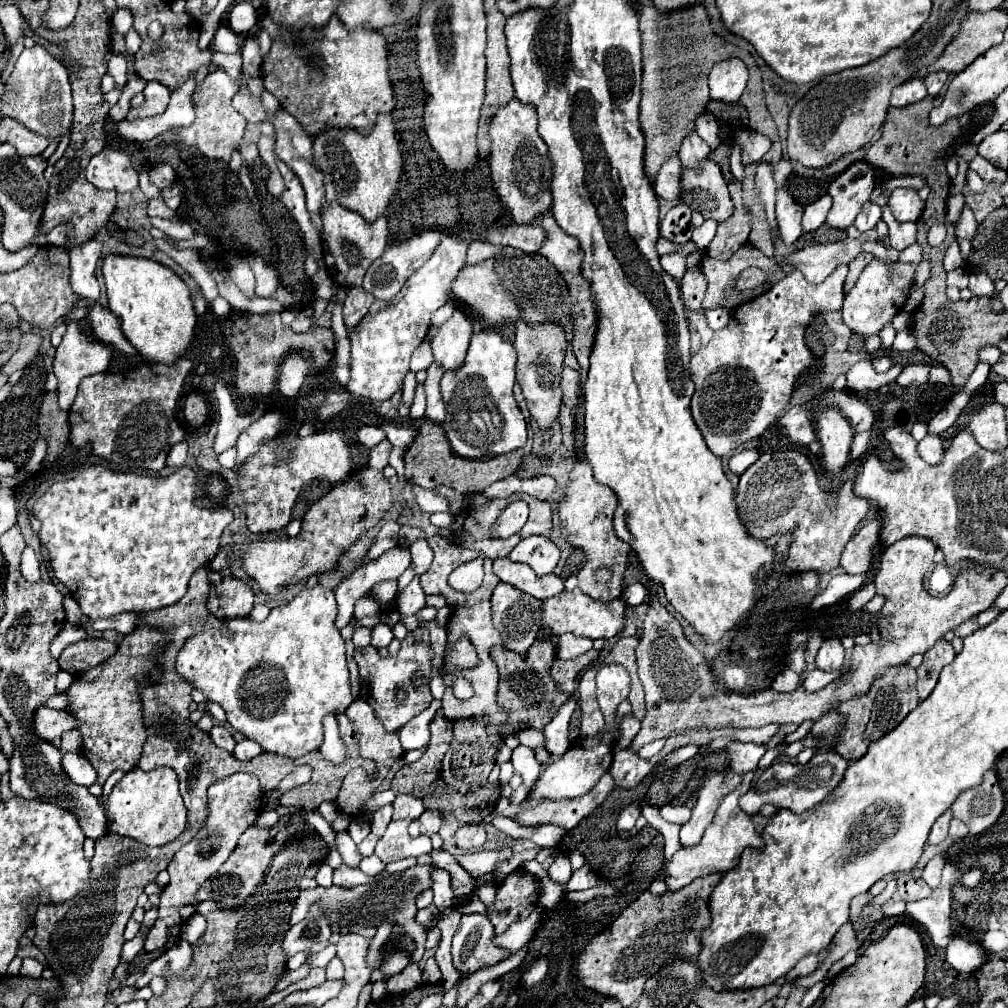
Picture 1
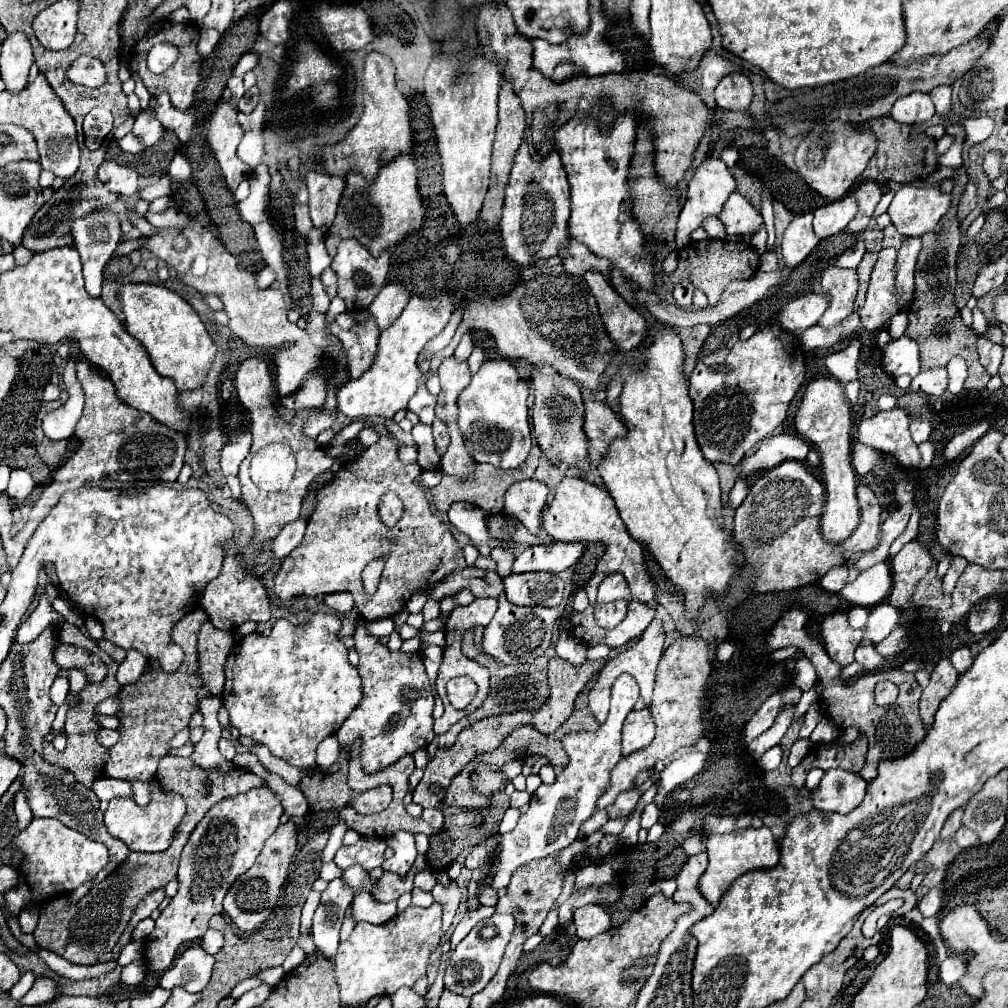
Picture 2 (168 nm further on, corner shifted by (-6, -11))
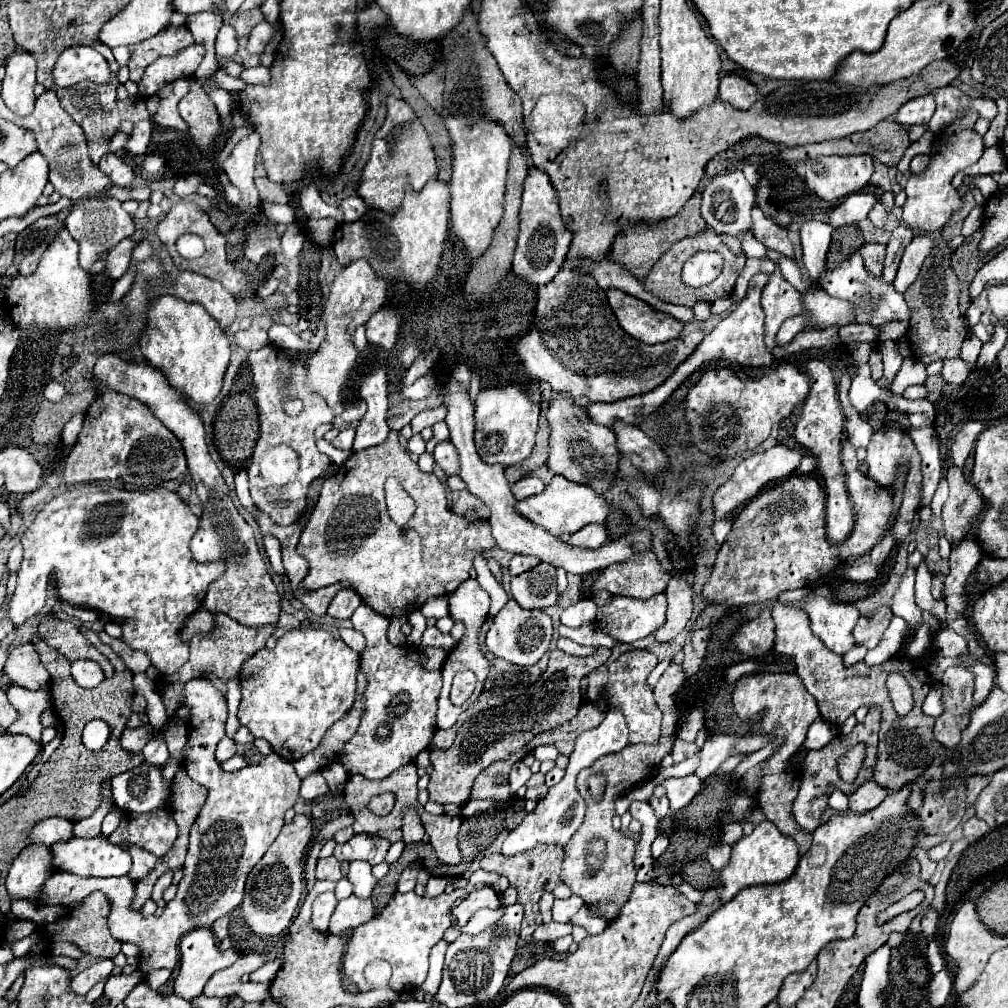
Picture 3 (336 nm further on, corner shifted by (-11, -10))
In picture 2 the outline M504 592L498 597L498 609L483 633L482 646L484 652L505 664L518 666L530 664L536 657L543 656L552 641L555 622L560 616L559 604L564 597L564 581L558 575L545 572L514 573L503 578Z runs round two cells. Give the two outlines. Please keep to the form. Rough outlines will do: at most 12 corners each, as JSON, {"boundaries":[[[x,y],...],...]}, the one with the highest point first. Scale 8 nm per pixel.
{"boundaries":[[[512,572],[503,593],[515,605],[557,607],[564,581]],[[498,597],[484,652],[530,664],[552,641],[559,607]]]}

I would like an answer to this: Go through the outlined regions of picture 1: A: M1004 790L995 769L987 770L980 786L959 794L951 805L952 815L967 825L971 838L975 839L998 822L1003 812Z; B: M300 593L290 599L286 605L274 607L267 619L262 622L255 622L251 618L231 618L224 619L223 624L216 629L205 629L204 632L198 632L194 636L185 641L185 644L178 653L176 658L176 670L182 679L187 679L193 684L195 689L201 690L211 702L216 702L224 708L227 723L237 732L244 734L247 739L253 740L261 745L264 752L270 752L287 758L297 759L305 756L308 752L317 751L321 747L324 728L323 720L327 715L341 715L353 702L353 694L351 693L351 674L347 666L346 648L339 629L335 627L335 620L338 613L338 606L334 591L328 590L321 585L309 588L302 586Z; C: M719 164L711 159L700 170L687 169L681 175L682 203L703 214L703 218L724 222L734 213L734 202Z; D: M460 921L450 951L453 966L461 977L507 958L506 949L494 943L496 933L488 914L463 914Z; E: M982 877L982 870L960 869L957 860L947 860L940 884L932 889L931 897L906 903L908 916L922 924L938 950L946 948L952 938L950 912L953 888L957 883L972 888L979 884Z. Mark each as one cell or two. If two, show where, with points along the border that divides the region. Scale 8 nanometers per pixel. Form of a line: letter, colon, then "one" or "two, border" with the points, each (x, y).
A: one
B: one
C: one
D: one
E: one

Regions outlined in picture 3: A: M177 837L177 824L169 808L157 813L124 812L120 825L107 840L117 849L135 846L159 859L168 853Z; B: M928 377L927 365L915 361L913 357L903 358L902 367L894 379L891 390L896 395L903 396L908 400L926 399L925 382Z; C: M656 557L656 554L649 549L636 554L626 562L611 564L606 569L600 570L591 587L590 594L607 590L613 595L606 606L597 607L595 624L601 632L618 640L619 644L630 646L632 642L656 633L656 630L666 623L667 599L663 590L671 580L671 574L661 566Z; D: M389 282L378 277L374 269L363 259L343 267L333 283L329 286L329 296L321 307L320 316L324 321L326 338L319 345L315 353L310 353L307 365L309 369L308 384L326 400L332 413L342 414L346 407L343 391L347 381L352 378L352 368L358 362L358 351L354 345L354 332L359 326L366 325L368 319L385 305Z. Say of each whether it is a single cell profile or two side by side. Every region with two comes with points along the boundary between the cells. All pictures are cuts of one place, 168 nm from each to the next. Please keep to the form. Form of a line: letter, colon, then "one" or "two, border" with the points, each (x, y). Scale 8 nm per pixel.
A: one
B: two, border (924, 385), (911, 384), (901, 395)
C: two, border (662, 593), (656, 593), (646, 599), (621, 596), (619, 594), (613, 595)
D: one

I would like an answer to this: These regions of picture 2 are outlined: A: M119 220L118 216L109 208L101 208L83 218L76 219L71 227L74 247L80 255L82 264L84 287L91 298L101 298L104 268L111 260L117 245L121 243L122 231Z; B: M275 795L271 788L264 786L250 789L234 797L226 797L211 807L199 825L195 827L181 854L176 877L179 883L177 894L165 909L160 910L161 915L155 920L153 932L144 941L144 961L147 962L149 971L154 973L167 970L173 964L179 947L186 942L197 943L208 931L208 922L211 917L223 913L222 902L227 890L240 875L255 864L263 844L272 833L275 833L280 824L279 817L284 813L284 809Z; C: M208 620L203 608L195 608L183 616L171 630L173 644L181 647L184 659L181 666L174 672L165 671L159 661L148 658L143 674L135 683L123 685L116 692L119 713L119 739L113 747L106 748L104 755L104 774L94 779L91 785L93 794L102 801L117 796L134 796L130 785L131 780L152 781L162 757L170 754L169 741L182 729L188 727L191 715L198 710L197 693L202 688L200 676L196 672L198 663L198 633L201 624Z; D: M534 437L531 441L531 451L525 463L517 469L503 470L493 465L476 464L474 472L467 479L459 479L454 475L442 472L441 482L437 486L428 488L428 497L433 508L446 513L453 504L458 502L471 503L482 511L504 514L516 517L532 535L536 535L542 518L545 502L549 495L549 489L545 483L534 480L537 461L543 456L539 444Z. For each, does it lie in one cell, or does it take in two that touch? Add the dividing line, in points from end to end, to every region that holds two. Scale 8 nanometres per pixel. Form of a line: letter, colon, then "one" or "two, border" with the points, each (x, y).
A: one
B: one
C: two, border (103, 775), (126, 779), (129, 782)
D: two, border (533, 479), (518, 480), (504, 492), (502, 511)

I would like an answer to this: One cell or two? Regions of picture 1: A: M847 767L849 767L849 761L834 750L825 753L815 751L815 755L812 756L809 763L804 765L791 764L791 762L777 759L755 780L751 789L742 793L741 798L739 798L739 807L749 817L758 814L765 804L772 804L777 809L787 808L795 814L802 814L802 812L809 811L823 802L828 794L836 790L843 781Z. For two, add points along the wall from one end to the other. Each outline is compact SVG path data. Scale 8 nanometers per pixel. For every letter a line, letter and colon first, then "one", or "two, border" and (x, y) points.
A: one

